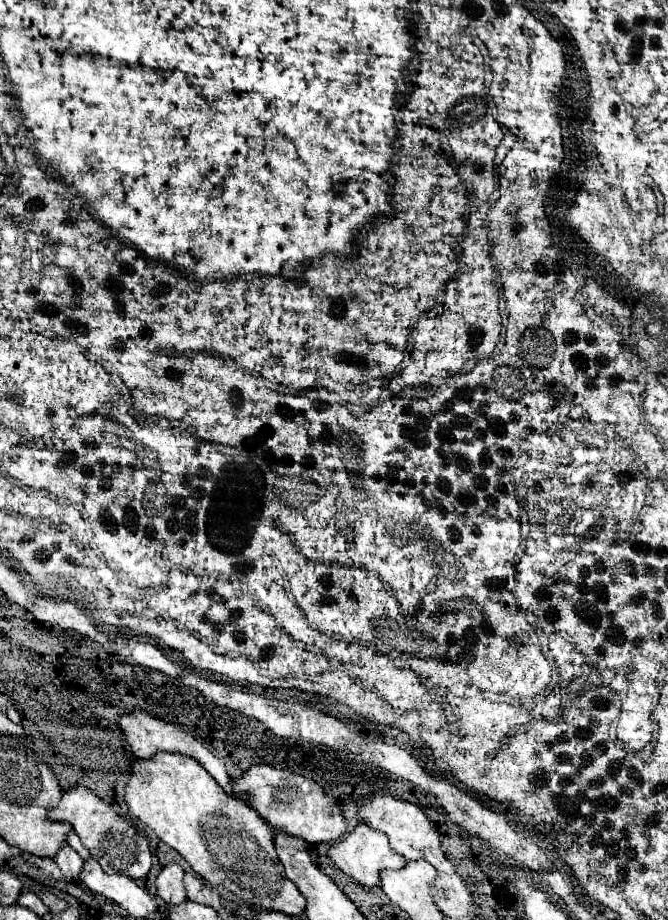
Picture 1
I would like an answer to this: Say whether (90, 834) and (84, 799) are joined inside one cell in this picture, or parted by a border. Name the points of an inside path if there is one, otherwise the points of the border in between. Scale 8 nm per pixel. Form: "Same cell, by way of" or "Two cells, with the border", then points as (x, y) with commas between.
Same cell, by way of (85, 817)

